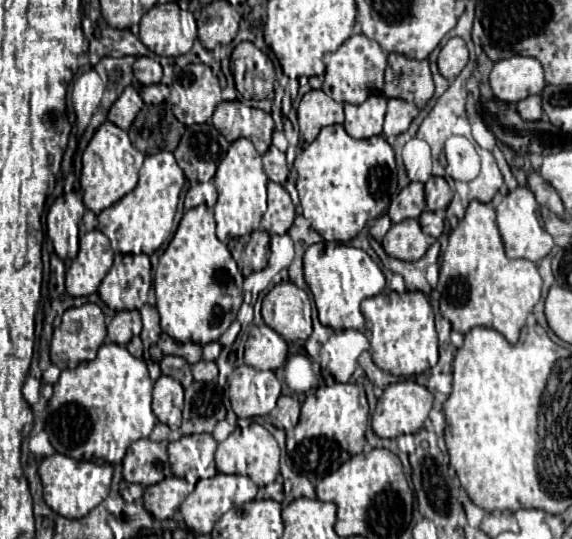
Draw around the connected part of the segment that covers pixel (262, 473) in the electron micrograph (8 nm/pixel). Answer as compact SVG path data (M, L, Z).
M251 422L245 428L237 426L235 432L225 442L218 443L215 464L219 473L251 478L259 490L275 482L279 474L279 446L277 446L277 440L267 429L257 422Z

